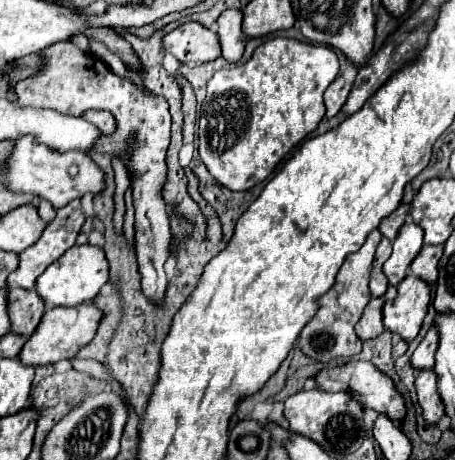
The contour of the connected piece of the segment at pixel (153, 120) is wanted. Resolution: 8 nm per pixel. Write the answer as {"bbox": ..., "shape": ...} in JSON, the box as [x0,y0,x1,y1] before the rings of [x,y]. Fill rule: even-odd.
{"bbox":[16,41,170,305],"shape":[[[60,41],[60,43],[54,43],[54,45],[50,45],[50,47],[46,47],[44,51],[42,51],[42,55],[44,55],[44,67],[36,73],[36,75],[32,75],[32,77],[28,77],[28,79],[24,79],[24,81],[18,81],[18,85],[16,85],[16,95],[18,95],[18,105],[22,105],[22,107],[46,107],[46,109],[54,109],[54,111],[58,111],[58,113],[64,113],[64,115],[82,115],[82,111],[86,111],[86,109],[104,109],[104,111],[110,111],[114,117],[116,117],[116,125],[118,125],[118,131],[112,135],[112,137],[102,137],[100,141],[98,141],[98,151],[100,153],[118,153],[118,155],[122,155],[122,159],[124,159],[124,155],[126,155],[126,139],[128,139],[128,135],[130,133],[136,133],[136,147],[134,147],[134,155],[132,155],[132,161],[130,161],[130,171],[134,173],[134,209],[136,209],[136,225],[140,227],[140,229],[136,229],[136,257],[138,257],[138,265],[140,265],[140,273],[142,273],[142,291],[144,291],[144,295],[148,297],[148,299],[152,299],[152,301],[156,301],[158,305],[162,303],[162,299],[164,299],[164,293],[166,293],[166,285],[168,285],[168,281],[166,281],[166,273],[164,273],[164,261],[168,259],[168,243],[170,243],[170,225],[168,225],[168,215],[166,215],[166,203],[164,203],[164,199],[162,199],[162,189],[164,189],[164,183],[166,183],[166,149],[168,149],[168,145],[170,145],[170,113],[168,113],[168,103],[166,103],[166,99],[164,97],[156,97],[156,95],[144,95],[136,85],[132,85],[128,79],[122,79],[122,77],[118,77],[118,75],[114,75],[98,57],[94,57],[94,55],[90,55],[90,53],[82,53],[74,43],[68,43],[68,41]]]}

